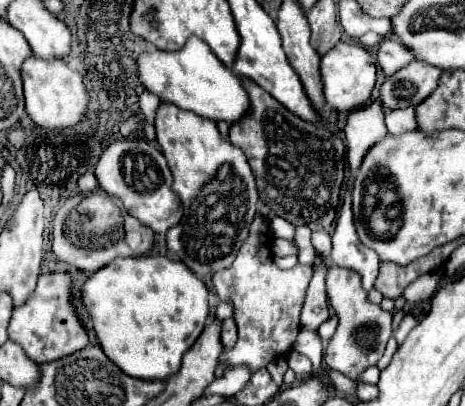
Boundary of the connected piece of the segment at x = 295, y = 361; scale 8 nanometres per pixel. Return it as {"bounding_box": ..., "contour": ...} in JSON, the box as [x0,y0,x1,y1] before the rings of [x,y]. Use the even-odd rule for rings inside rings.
{"bounding_box":[288,351,312,373],"contour":[[[294,351],[290,357],[288,357],[288,365],[292,371],[296,373],[310,373],[312,371],[312,363],[306,355],[300,355],[298,351]]]}

